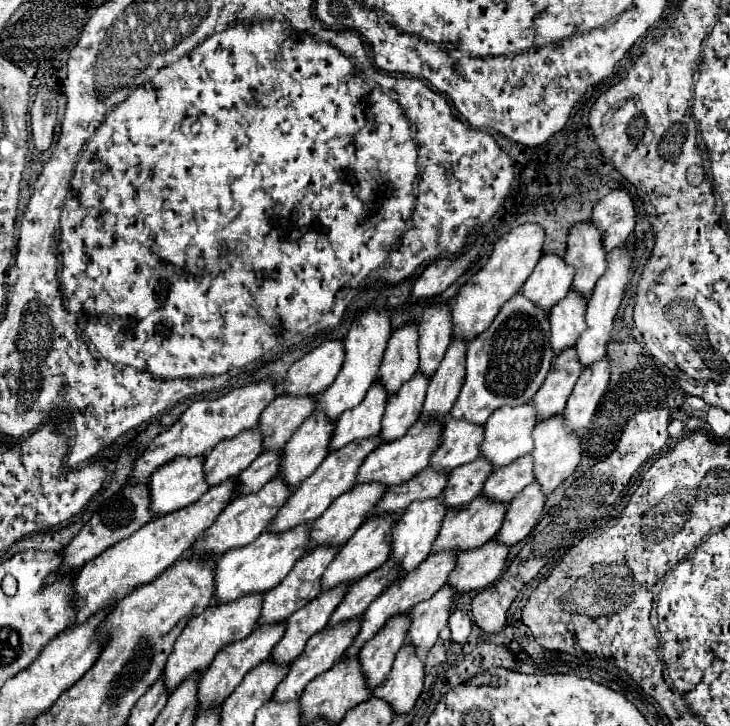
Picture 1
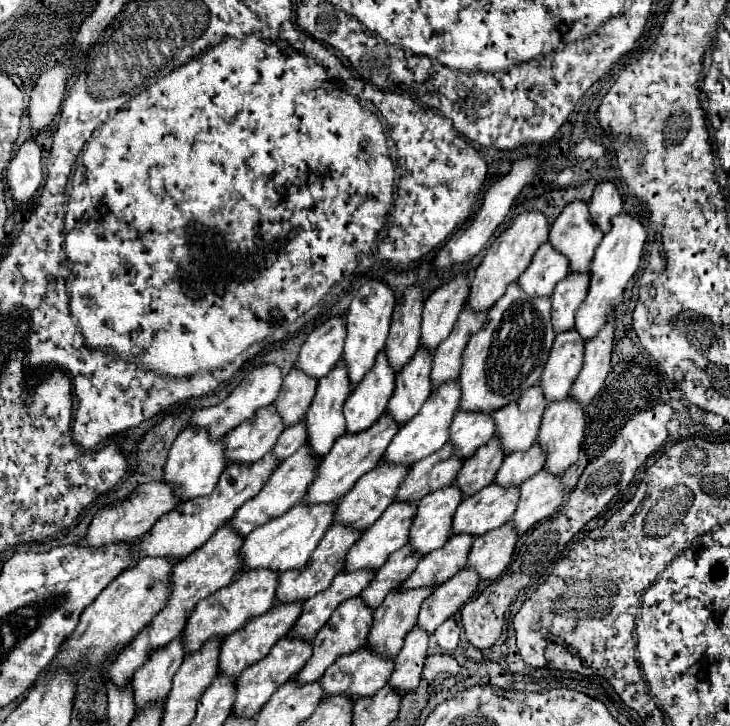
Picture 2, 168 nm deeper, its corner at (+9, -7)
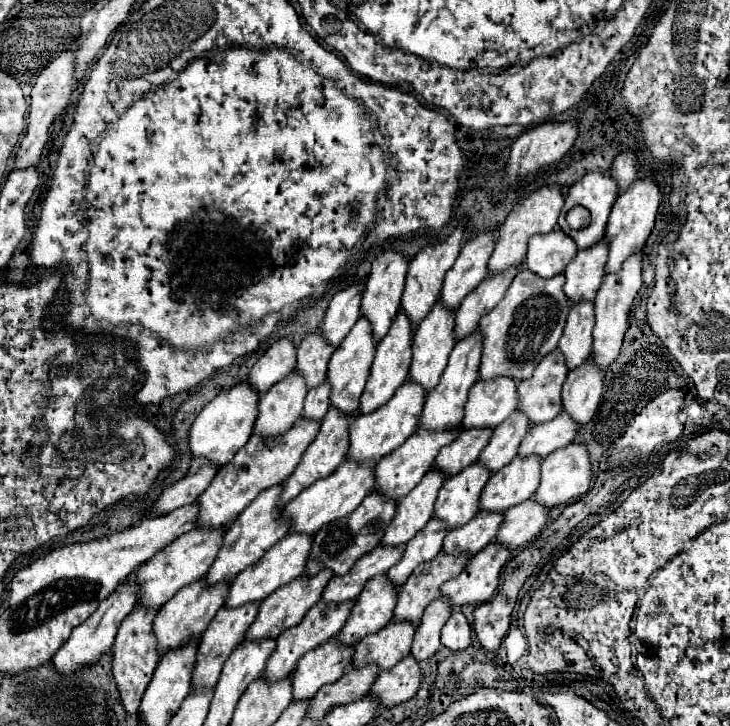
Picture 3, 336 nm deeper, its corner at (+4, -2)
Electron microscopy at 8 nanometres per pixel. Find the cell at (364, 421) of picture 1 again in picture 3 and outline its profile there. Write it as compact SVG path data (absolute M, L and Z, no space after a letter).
M399 311L399 315L395 317L395 321L393 321L389 333L387 333L385 339L377 345L375 359L373 359L373 365L371 365L371 373L369 373L365 391L363 391L363 395L361 395L361 405L359 405L361 415L367 415L367 413L377 411L377 409L379 409L381 405L385 405L385 403L395 395L395 391L407 381L409 363L411 363L411 341L413 341L413 331L411 331L409 319L403 315L403 311Z

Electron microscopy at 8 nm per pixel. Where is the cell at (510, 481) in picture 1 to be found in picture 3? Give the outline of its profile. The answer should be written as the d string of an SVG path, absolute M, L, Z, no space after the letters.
M559 413L559 417L531 427L525 435L525 439L519 445L519 457L531 457L537 455L541 459L545 459L547 455L551 455L553 451L567 447L573 437L577 433L577 425L571 423L571 417L567 417L567 413Z

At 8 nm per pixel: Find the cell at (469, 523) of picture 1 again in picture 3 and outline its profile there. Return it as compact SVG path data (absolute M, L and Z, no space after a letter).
M535 455L527 459L515 457L501 471L491 475L481 493L479 509L489 513L505 513L513 505L519 505L533 497L539 485L539 467L541 459Z

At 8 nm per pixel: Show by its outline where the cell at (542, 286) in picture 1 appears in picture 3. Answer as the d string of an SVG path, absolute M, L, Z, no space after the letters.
M555 229L547 235L535 235L529 239L529 251L525 265L535 275L547 279L563 273L567 263L577 255L577 245L563 231Z

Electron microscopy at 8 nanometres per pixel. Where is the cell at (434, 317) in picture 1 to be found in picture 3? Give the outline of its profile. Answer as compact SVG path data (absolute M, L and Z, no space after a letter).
M481 231L475 239L465 243L455 265L447 271L443 281L441 305L445 309L459 309L461 299L487 277L487 261L493 253L493 245L495 231Z

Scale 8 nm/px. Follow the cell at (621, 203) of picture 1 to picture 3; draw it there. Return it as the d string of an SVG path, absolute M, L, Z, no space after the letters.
M619 153L619 155L615 157L615 161L613 161L611 169L609 169L609 175L611 175L611 179L617 181L619 193L623 193L623 191L635 181L637 169L639 169L639 165L637 165L637 161L635 161L633 155L629 155L629 153Z

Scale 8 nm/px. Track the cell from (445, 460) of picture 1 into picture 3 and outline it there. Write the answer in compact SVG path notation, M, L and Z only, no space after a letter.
M509 377L477 381L465 403L463 429L495 429L517 411L517 383Z

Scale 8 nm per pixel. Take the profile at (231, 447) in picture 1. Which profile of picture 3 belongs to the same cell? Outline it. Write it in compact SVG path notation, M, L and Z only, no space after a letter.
M297 371L273 385L271 391L259 397L259 413L253 425L253 435L271 439L287 433L301 417L305 395L307 387Z

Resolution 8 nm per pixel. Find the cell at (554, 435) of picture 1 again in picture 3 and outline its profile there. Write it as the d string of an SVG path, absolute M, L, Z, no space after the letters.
M587 359L581 367L569 371L563 385L563 411L581 427L587 425L601 401L603 391L603 371Z

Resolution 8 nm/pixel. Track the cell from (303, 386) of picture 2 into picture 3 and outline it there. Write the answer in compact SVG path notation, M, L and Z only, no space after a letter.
M311 333L303 339L301 347L297 349L297 365L295 369L303 375L307 389L315 389L325 381L327 363L335 349L323 341L319 333Z

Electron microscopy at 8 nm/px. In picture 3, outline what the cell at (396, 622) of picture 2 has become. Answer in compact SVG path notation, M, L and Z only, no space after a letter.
M437 555L435 559L421 563L407 579L405 585L397 591L397 605L393 609L395 621L409 621L419 625L425 607L439 597L439 589L445 581L459 575L469 557L453 557L453 555Z

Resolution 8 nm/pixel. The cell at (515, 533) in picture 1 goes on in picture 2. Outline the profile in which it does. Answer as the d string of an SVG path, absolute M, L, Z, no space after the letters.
M540 470L530 480L526 480L520 490L522 496L512 518L520 534L542 522L544 518L550 518L564 502L564 486L560 482L560 476L546 470Z

